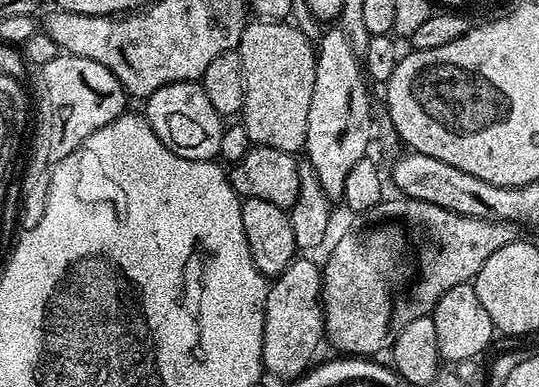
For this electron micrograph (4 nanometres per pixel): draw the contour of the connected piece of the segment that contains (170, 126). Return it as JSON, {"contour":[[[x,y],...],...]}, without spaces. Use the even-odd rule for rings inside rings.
{"contour":[[[183,80],[167,84],[147,96],[145,104],[148,105],[142,112],[148,125],[174,154],[191,160],[210,160],[219,157],[226,124],[216,113],[214,106],[210,106],[210,98],[206,98],[203,83]]]}

